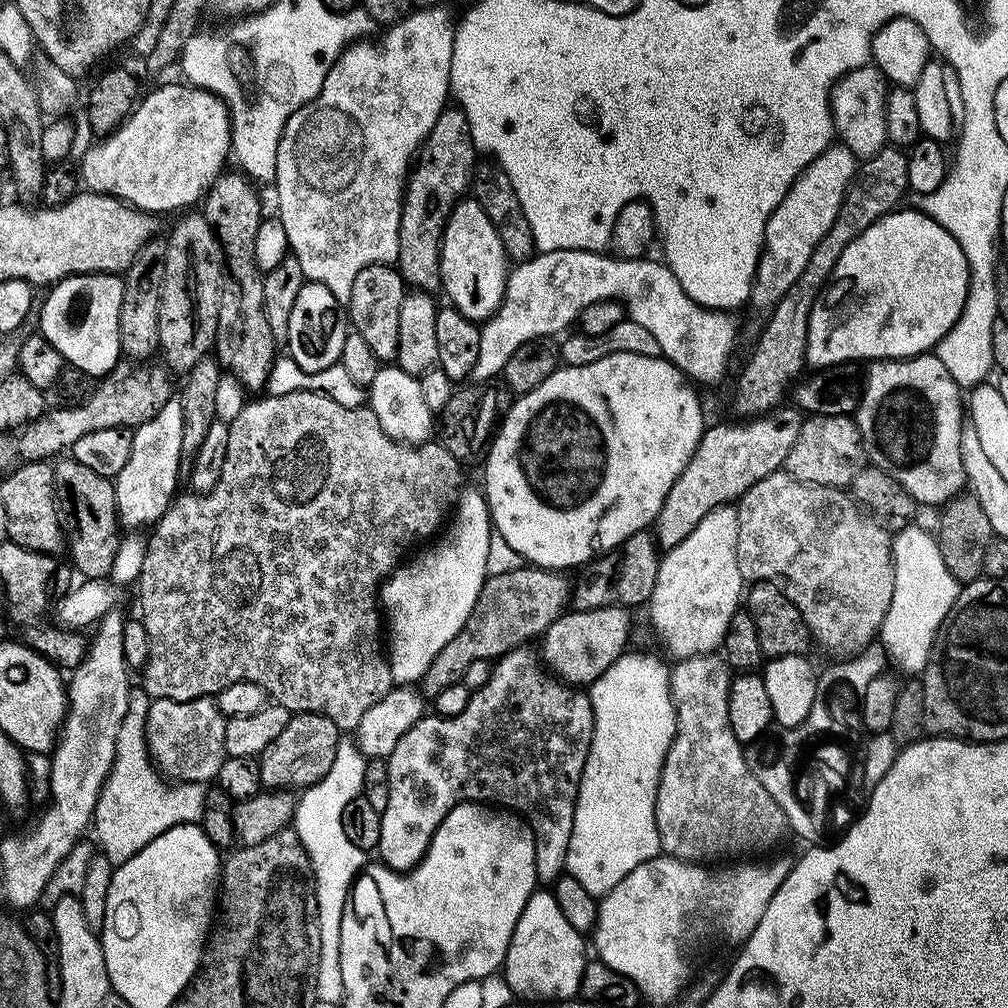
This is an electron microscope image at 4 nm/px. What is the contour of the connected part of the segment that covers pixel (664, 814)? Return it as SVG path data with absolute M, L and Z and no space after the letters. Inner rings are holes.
M709 654L676 660L670 668L670 679L672 704L676 708L676 736L664 759L660 771L660 789L656 795L656 825L661 849L676 860L711 865L729 858L748 858L751 852L764 852L774 847L784 835L789 835L787 815L772 796L771 790L763 785L754 768L752 772L740 749L743 748L741 741L736 739L734 730L730 730L730 669L723 655Z

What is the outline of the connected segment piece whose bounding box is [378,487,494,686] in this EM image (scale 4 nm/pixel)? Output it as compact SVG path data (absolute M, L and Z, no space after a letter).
M465 487L438 539L429 543L421 556L414 557L412 561L409 559L385 579L378 593L378 600L386 617L386 655L393 685L412 686L423 680L430 662L438 658L442 646L446 646L446 642L450 642L450 638L454 638L454 634L464 628L488 576L486 554L490 550L490 538L493 535L492 516L488 512L488 502L483 491L479 487Z

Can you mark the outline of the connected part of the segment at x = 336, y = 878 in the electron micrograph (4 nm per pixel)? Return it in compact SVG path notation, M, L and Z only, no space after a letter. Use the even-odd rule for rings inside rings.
M348 738L341 739L338 746L338 754L334 758L334 766L317 784L303 789L304 796L295 801L294 827L296 836L300 839L300 845L306 850L306 854L312 863L312 875L316 878L316 913L318 914L318 934L320 935L320 957L318 958L318 982L316 983L316 999L322 1002L334 1002L339 1005L344 999L344 987L342 986L342 970L340 969L340 923L344 913L344 905L352 890L352 881L365 867L366 853L358 850L350 838L346 838L346 830L342 830L342 810L346 810L348 803L364 791L364 766L366 757L357 745Z

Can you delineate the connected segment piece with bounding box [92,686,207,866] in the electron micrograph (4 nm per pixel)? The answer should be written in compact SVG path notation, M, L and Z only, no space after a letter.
M131 687L128 710L116 738L115 760L94 810L92 830L96 832L97 845L114 866L125 864L165 830L178 824L199 823L204 815L207 789L203 785L177 783L168 788L162 784L147 751L148 705L143 687Z

